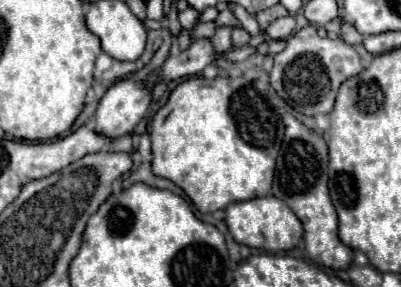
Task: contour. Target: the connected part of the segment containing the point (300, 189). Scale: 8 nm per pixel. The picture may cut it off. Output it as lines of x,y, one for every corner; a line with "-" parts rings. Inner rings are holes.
292,114
284,116
284,124
286,124
286,134
284,134
284,142
282,142
282,148
280,148
280,154
278,154
278,162
276,162
276,176
274,176
272,194
276,198
280,198
282,202
286,202
290,206
290,210
302,222
304,244
306,244
306,252
308,252
310,260
320,264
320,266
328,266
328,268
334,268
334,270
344,270
352,262
354,252
352,252
352,248
344,246
342,240
338,238
338,216
336,216
336,210
332,206
330,194
328,194
328,146
326,146
322,136
308,130

